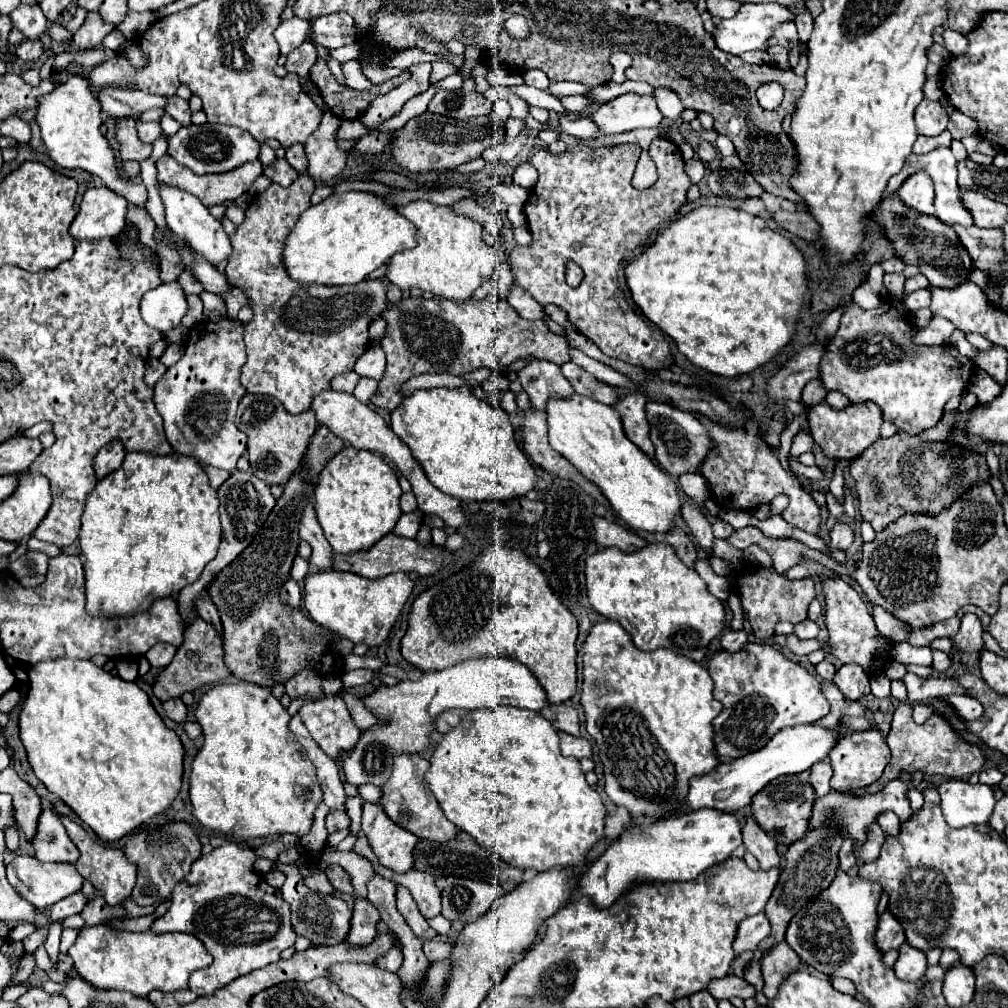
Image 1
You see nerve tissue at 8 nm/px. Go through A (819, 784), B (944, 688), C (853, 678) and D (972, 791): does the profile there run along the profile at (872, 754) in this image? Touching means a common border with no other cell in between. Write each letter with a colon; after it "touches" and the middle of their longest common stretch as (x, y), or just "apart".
A: touches (831, 776)
B: apart
C: apart
D: apart

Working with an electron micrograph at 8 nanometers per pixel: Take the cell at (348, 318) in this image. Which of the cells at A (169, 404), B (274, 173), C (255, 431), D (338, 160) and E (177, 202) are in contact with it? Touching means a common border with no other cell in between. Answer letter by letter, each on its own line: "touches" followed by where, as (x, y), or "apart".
A: touches (245, 360)
B: touches (288, 185)
C: touches (280, 402)
D: touches (311, 178)
E: touches (232, 248)

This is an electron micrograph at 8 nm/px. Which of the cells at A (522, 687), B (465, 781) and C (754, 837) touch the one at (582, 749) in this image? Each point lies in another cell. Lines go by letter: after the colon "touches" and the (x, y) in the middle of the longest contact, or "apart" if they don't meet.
A: apart
B: touches (561, 750)
C: apart

